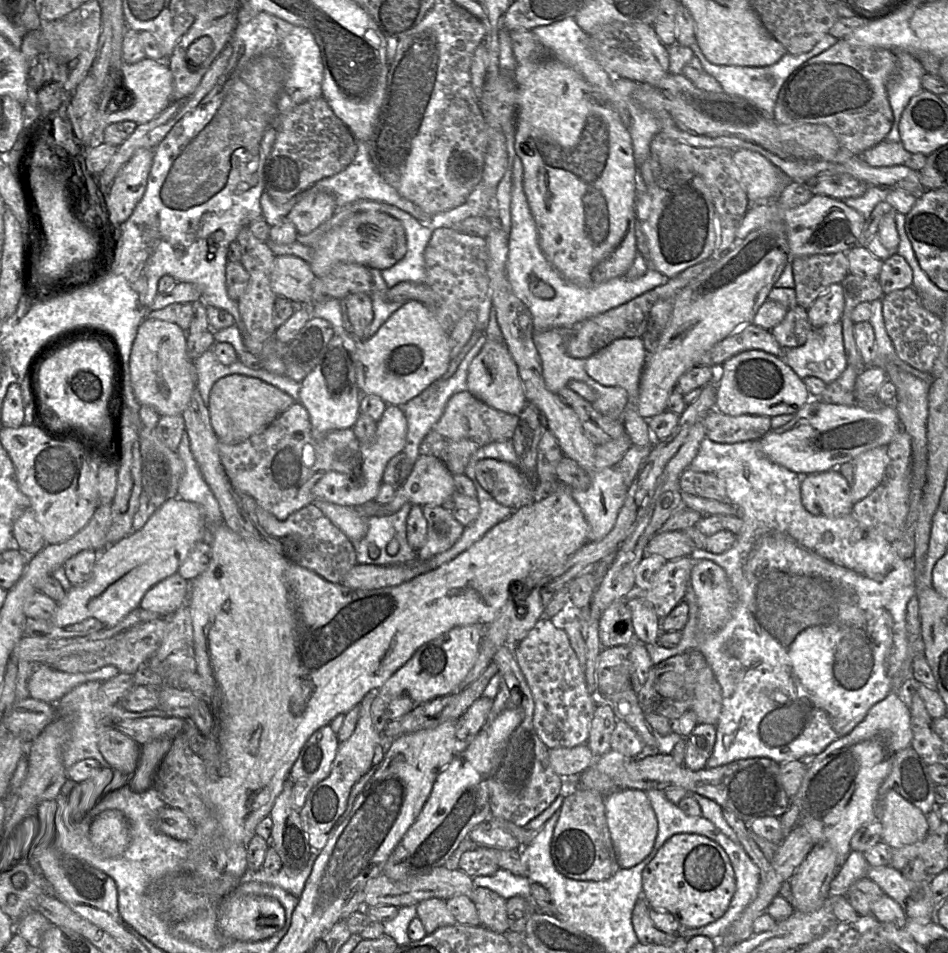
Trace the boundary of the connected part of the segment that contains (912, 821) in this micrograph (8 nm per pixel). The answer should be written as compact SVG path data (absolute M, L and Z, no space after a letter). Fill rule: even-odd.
M893 789L879 799L876 816L883 827L881 842L892 848L918 842L929 831L926 814Z

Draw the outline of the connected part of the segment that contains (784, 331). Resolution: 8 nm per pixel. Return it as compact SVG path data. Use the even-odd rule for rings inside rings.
M797 305L790 309L785 318L770 331L784 348L795 348L802 346L807 341L809 334L814 330L808 310Z

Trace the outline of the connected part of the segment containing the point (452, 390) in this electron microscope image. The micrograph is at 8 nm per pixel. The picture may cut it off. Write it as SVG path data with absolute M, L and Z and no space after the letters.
M482 335L475 345L470 349L466 356L462 359L455 373L447 379L438 379L430 384L424 391L419 395L410 399L406 402L402 408L407 419L408 431L406 436L406 444L402 452L405 453L407 459L409 459L410 464L414 464L419 456L419 446L427 435L427 433L432 429L436 422L441 418L445 406L450 399L456 393L467 391L467 373L469 365L472 360L478 355L483 345L487 341L487 337Z

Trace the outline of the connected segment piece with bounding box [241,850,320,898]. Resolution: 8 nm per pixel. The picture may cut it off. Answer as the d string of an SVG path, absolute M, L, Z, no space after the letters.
M313 851L308 864L302 870L293 870L281 868L277 872L267 872L260 868L257 871L247 869L241 881L244 882L262 882L270 885L276 885L287 891L288 893L300 897L306 882L312 872L314 862L320 851Z

